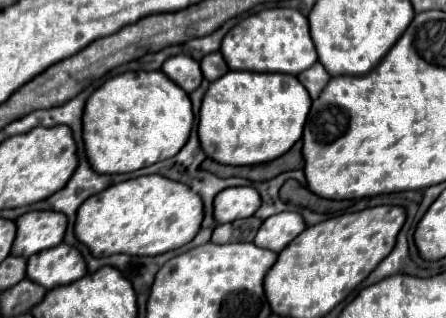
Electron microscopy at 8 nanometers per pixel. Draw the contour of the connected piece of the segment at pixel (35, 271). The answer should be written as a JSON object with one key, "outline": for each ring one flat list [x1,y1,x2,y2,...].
{"outline":[[65,243,27,259,27,279,43,285,45,289,73,283,83,275,87,275,87,265,81,253]]}

